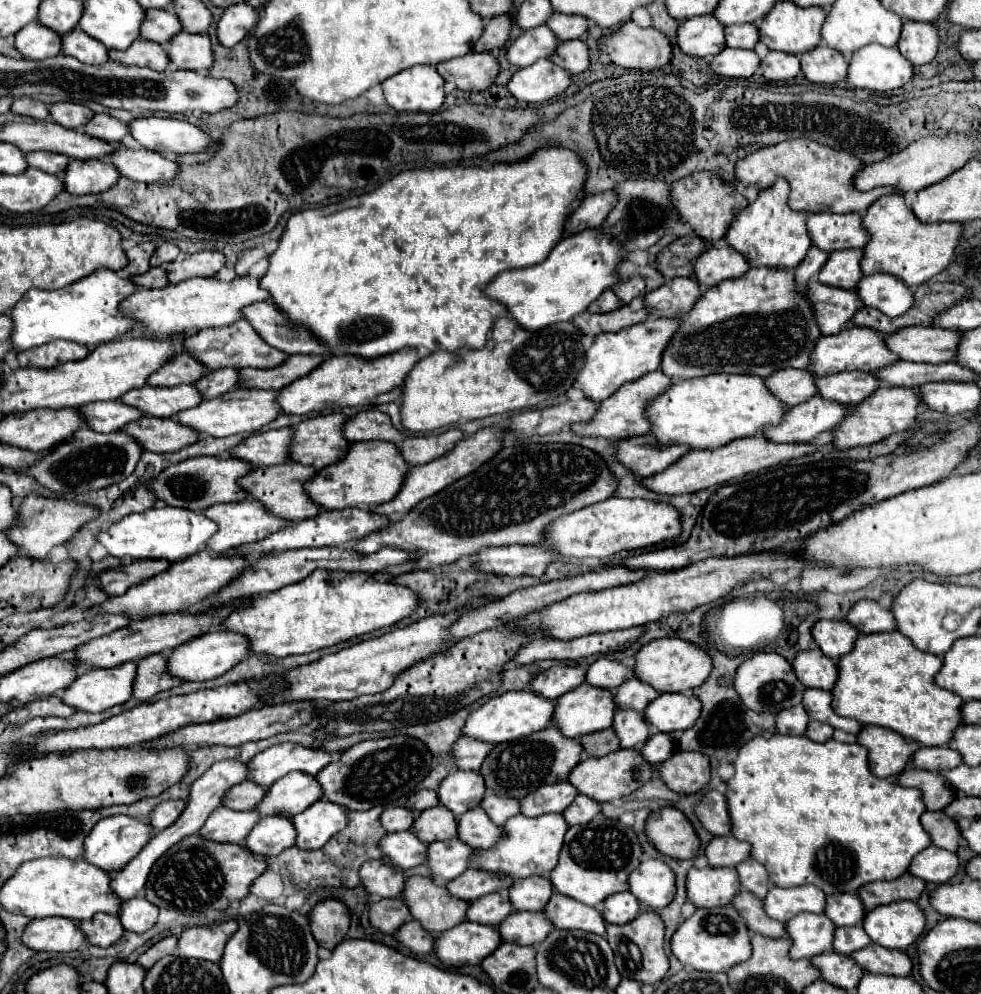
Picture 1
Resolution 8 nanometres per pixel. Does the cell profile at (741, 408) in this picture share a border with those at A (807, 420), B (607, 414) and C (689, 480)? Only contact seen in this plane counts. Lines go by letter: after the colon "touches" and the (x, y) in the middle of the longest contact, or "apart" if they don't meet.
A: touches (775, 424)
B: touches (649, 401)
C: touches (726, 443)

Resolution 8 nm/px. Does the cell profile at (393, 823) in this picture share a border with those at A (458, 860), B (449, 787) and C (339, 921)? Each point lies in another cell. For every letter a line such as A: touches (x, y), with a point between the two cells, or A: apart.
A: apart
B: apart
C: apart

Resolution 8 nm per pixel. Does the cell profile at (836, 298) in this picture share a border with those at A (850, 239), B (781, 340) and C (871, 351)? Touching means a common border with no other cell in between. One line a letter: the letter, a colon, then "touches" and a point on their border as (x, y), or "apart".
A: apart
B: touches (812, 310)
C: touches (835, 333)

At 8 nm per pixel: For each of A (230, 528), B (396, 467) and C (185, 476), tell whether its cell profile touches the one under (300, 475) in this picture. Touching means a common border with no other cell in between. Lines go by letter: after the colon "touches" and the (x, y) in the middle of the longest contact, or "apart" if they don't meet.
A: touches (268, 509)
B: touches (308, 495)
C: touches (239, 486)

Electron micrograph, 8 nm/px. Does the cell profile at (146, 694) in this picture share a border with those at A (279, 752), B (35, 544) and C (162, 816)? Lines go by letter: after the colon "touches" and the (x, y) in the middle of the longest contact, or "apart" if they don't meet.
A: apart
B: apart
C: apart

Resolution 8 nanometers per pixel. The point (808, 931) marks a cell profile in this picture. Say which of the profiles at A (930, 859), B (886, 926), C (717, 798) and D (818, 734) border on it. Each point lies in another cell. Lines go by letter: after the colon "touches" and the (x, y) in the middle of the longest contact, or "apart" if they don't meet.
A: apart
B: apart
C: apart
D: apart

